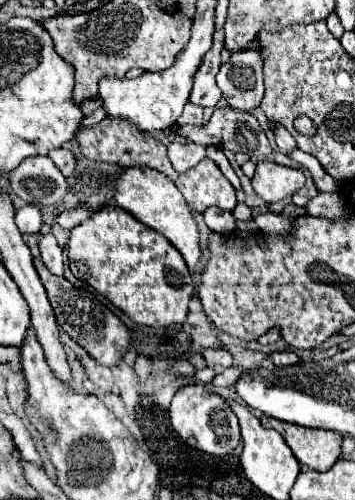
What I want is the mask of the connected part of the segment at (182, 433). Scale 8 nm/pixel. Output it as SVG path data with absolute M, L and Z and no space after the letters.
M187 384L177 390L177 394L173 396L173 402L169 406L169 418L171 418L173 430L179 434L179 438L187 446L197 448L201 452L207 452L213 456L223 456L223 454L229 454L233 448L237 448L237 444L241 442L237 416L225 402L225 398L209 392L207 388L203 388L199 384Z

